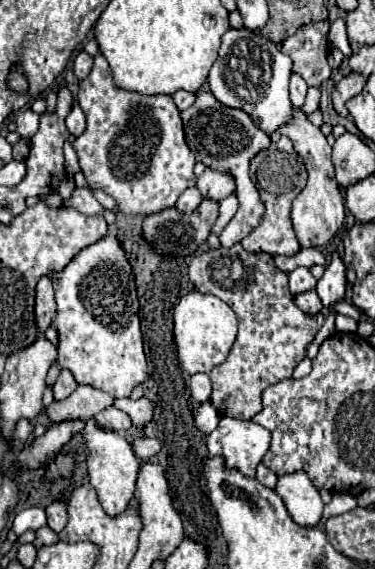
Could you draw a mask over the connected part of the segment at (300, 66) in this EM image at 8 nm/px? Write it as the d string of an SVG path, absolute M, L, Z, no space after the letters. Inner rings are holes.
M329 21L303 25L281 45L281 53L293 59L293 73L301 75L309 87L319 87L331 75L327 65L327 29Z

